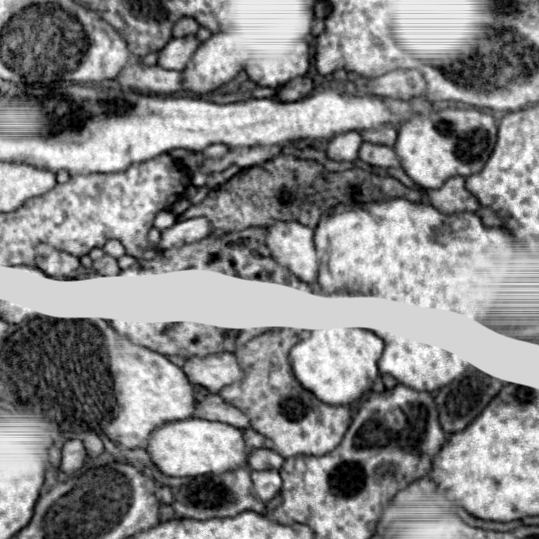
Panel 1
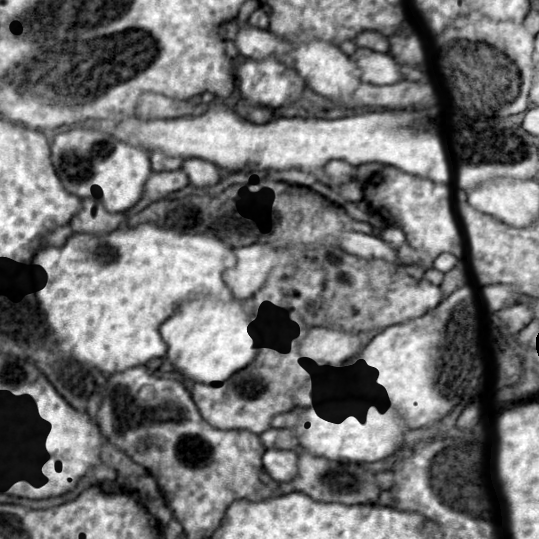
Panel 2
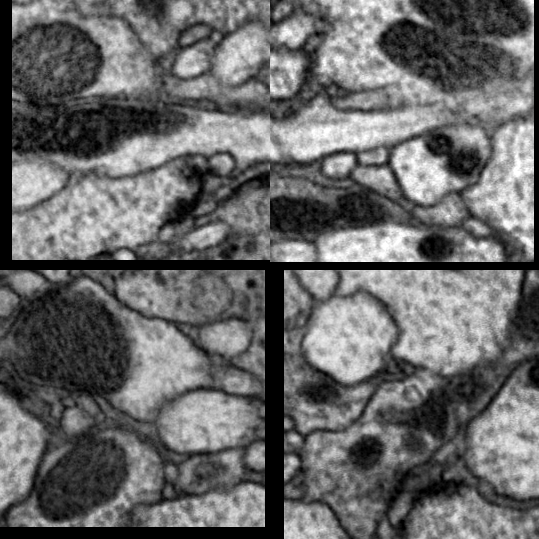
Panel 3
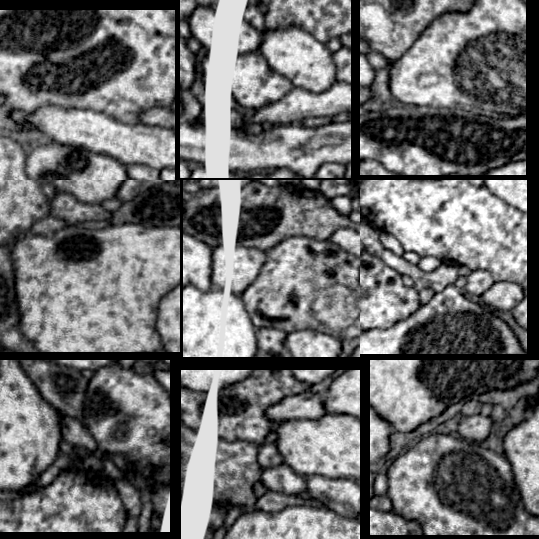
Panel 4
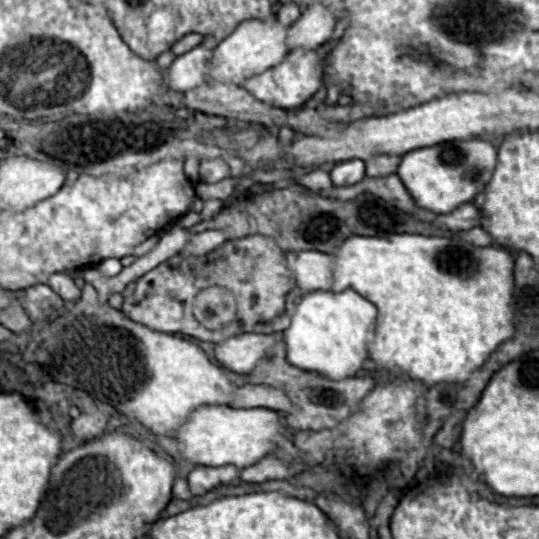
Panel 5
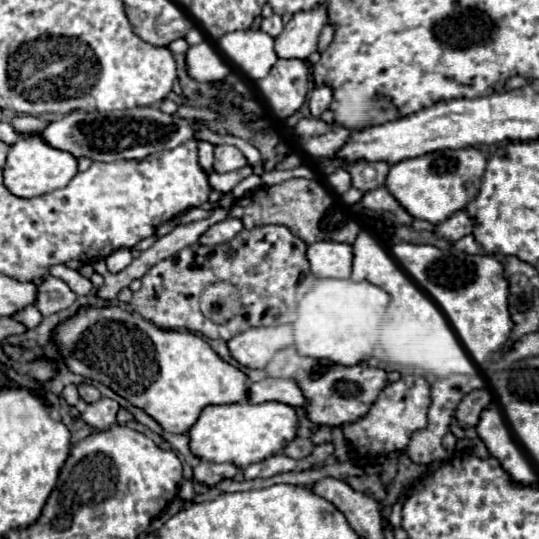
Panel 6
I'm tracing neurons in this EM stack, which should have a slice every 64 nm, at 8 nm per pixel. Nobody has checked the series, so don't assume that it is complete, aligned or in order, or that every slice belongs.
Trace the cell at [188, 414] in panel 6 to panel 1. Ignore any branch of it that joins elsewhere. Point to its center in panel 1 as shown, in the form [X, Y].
[71, 373]

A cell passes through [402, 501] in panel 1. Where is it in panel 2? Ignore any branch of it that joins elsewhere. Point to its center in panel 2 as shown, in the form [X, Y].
[119, 461]

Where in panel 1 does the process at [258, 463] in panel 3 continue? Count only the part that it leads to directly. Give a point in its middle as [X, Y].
[266, 485]

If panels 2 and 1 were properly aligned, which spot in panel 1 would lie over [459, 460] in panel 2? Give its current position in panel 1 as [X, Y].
[102, 483]

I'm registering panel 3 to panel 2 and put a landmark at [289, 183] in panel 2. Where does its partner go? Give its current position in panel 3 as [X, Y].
[268, 175]

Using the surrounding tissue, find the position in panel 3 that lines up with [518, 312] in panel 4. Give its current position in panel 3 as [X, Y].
[17, 302]

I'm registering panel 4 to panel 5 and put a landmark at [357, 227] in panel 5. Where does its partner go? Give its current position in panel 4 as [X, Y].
[173, 218]

